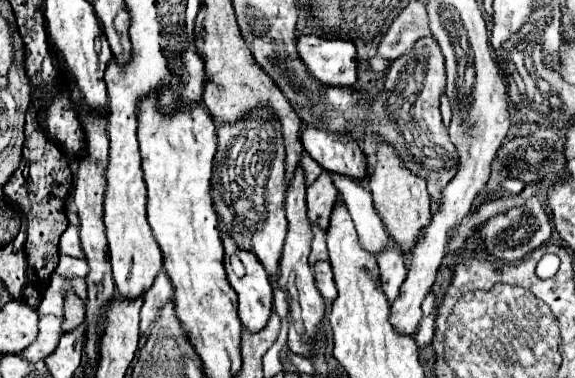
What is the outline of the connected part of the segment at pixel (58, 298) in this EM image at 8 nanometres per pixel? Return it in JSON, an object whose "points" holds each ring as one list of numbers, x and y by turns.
{"points":[[58,273,52,275,52,281,44,293,44,299,40,301,40,307,36,309,38,315,56,315,56,317,62,317,64,315,64,293,66,291,74,291,78,293,80,299,86,299,86,281,84,279,66,279]]}

